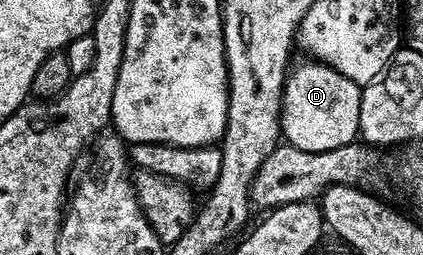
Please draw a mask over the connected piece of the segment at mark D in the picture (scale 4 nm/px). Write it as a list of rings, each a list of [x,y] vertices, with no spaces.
[[[319,61],[304,63],[284,81],[280,130],[289,144],[303,151],[329,151],[353,142],[360,130],[361,84]]]

